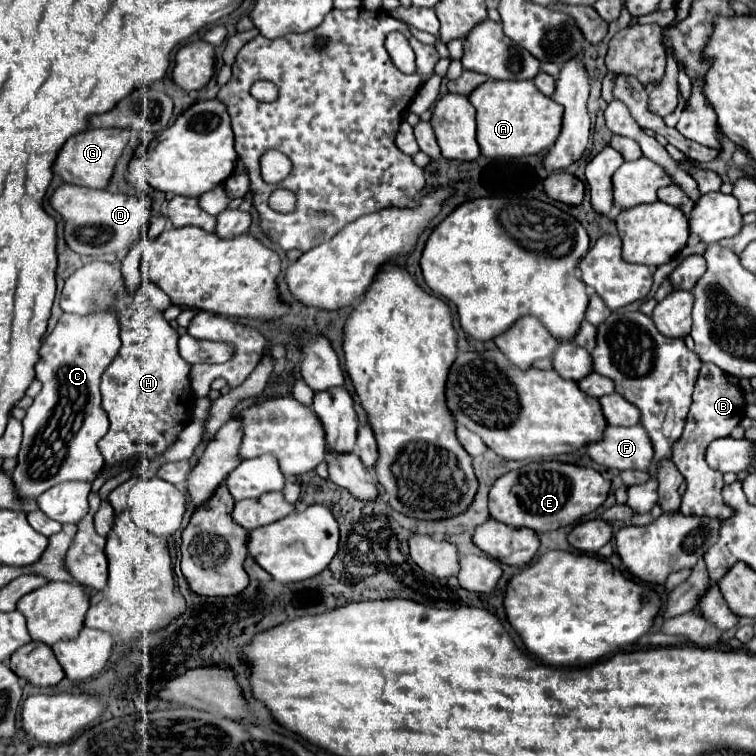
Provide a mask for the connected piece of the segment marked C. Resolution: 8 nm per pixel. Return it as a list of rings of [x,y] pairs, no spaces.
[[[115,309],[95,311],[91,315],[63,315],[51,335],[43,341],[41,357],[35,365],[35,375],[43,383],[43,389],[23,419],[21,451],[17,455],[17,467],[11,473],[19,499],[37,499],[47,489],[65,481],[93,481],[105,467],[105,459],[99,451],[99,439],[107,433],[109,421],[101,409],[99,379],[117,355],[119,347],[119,315]]]

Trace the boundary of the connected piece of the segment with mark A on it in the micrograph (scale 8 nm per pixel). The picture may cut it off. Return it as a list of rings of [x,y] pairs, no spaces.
[[[487,79],[469,95],[469,99],[477,109],[477,139],[485,157],[537,155],[553,145],[559,135],[563,107],[543,95],[533,81]]]

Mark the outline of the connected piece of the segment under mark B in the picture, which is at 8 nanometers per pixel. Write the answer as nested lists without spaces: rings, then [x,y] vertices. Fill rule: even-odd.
[[[703,363],[701,371],[699,371],[699,379],[695,383],[695,391],[693,391],[693,403],[689,409],[689,417],[683,429],[683,435],[679,437],[679,441],[673,447],[673,463],[677,465],[677,469],[681,471],[681,475],[685,477],[687,489],[683,493],[681,499],[681,507],[679,511],[683,515],[711,515],[711,517],[719,517],[719,519],[729,519],[735,511],[731,511],[731,507],[727,507],[723,503],[723,473],[711,469],[705,461],[705,451],[707,445],[717,439],[717,437],[727,437],[731,435],[731,431],[741,423],[741,419],[745,417],[745,393],[739,385],[733,385],[727,379],[727,373],[721,371],[719,367],[715,367],[713,363]]]

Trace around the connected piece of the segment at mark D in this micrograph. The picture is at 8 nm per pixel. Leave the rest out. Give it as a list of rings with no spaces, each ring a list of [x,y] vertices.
[[[63,183],[57,187],[49,199],[51,207],[65,219],[65,243],[79,255],[105,255],[105,253],[115,253],[123,247],[129,247],[139,235],[143,225],[147,227],[151,209],[147,209],[135,195],[123,195],[123,193],[109,193],[107,189],[89,189],[89,187],[79,187],[79,185],[67,185]]]

